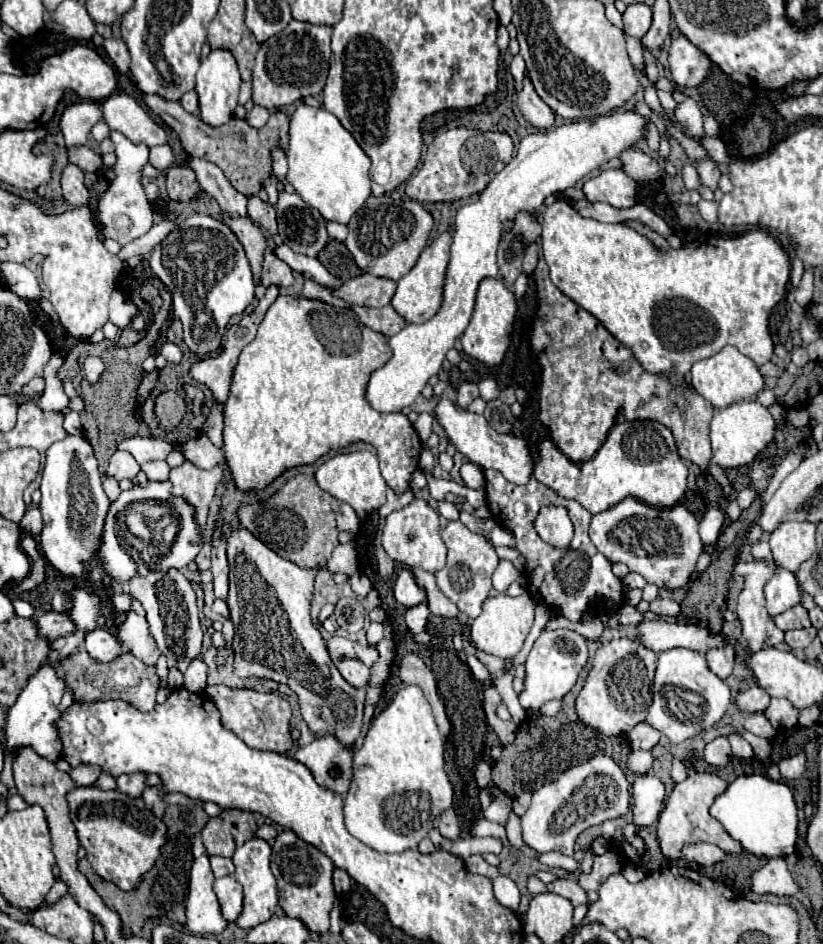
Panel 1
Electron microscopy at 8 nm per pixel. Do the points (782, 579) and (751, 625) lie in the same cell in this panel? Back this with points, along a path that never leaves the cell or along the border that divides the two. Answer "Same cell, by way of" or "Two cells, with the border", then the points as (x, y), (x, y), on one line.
Two cells, with the border (773, 617), (769, 615), (769, 612), (766, 610), (765, 607), (764, 588), (766, 587), (766, 582), (771, 578), (771, 573), (774, 573), (775, 563)

